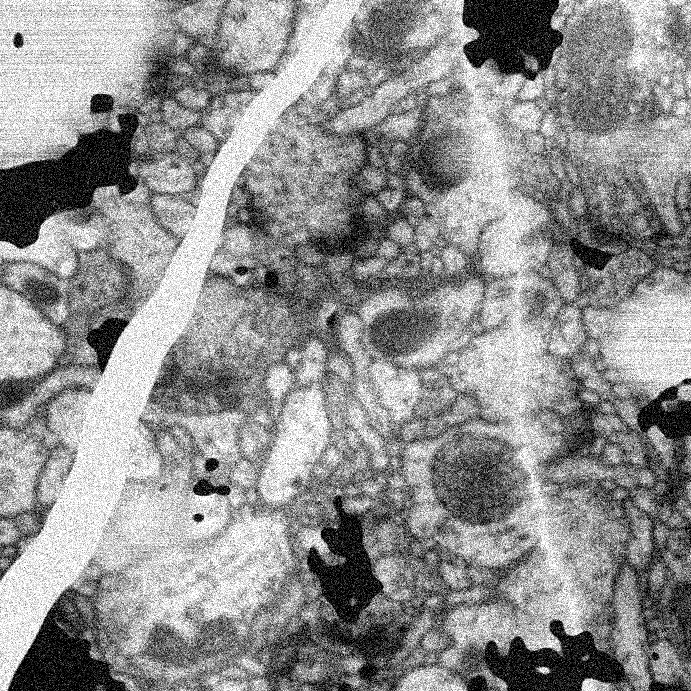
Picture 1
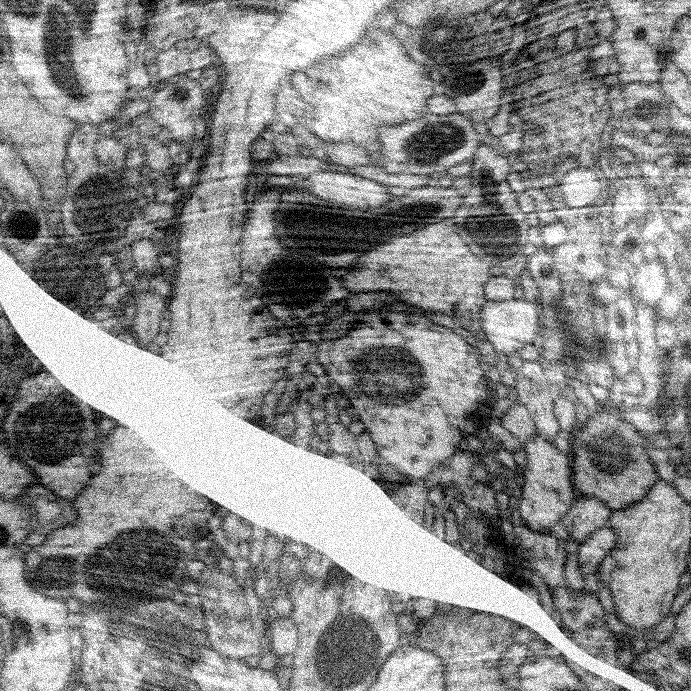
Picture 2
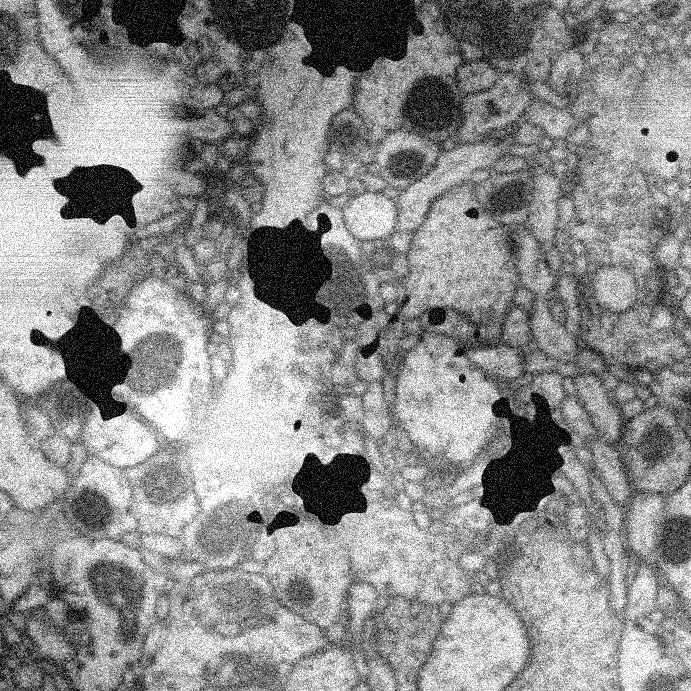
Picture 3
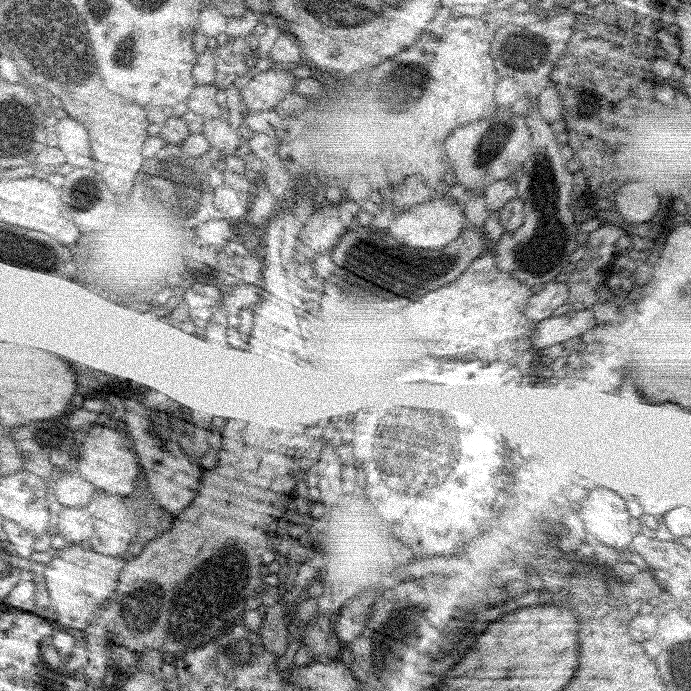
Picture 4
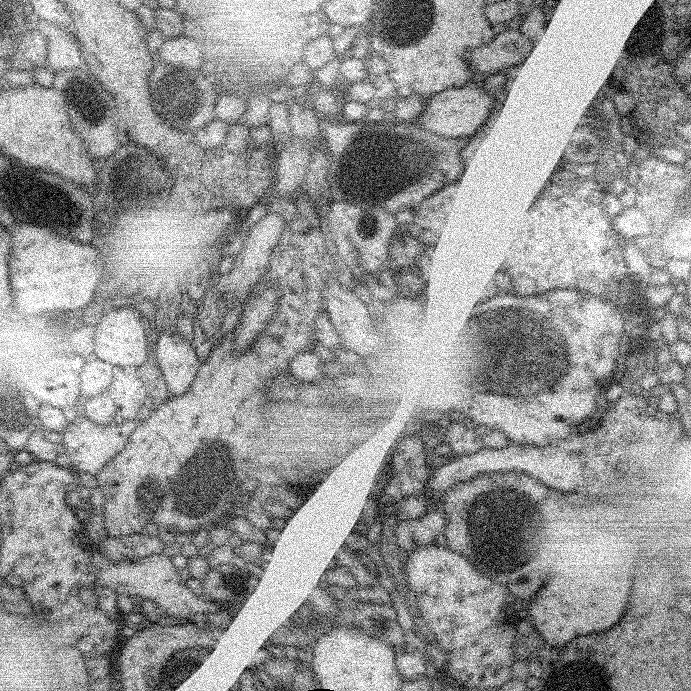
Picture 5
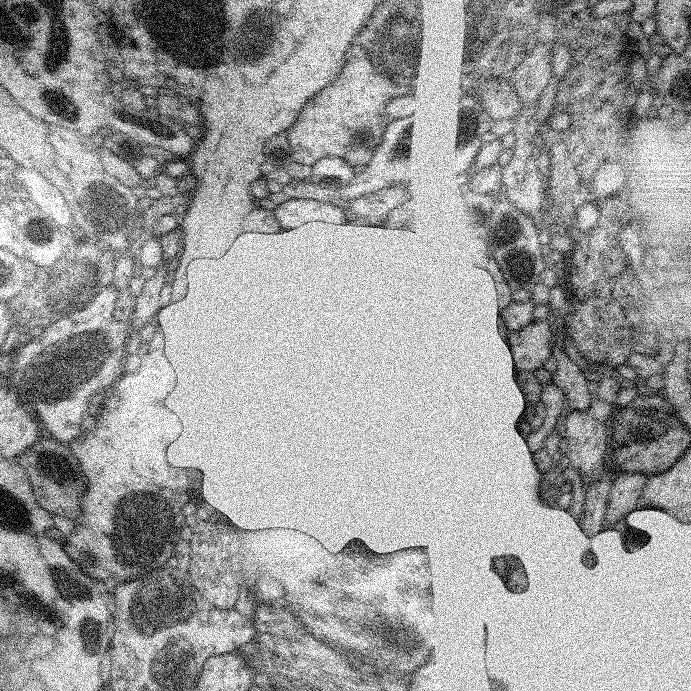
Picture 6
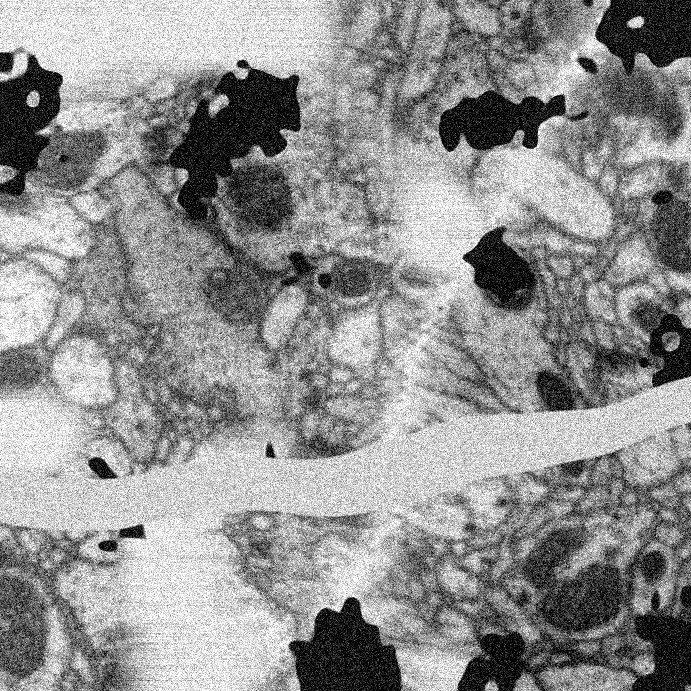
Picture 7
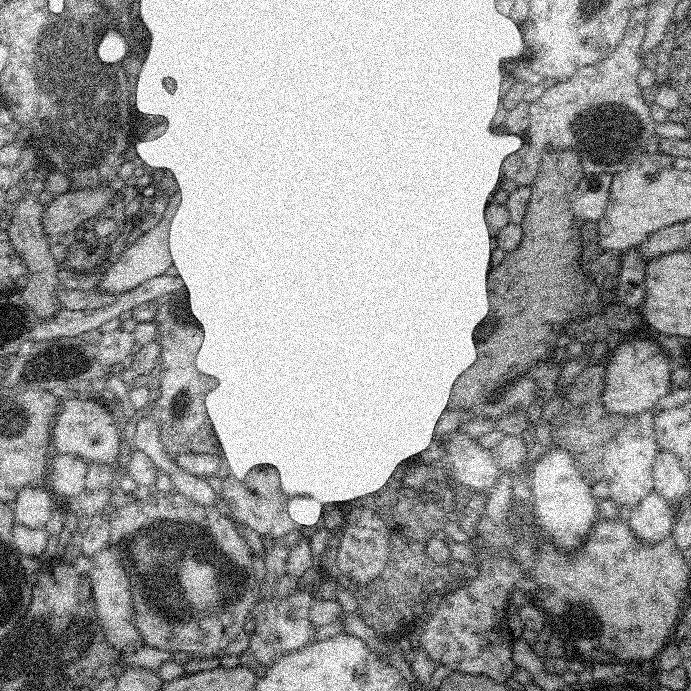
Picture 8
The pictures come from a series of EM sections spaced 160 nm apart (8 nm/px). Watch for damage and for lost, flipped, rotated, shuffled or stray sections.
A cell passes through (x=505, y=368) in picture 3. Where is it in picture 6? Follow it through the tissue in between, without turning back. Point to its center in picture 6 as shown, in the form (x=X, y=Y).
(x=528, y=349)

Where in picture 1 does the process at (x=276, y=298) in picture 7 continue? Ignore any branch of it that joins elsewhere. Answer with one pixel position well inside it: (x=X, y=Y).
(x=299, y=439)

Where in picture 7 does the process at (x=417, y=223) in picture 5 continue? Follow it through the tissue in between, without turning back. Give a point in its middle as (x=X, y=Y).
(x=493, y=319)

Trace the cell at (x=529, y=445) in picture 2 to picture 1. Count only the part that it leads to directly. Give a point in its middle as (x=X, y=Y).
(x=630, y=639)

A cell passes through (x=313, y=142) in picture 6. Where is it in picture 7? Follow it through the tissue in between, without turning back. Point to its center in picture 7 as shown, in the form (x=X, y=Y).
(x=436, y=147)

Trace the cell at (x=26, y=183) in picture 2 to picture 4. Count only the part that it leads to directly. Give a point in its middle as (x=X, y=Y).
(x=73, y=139)

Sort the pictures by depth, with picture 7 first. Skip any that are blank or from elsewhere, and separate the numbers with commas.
7, 8, 1, 5, 4, 2, 6, 3

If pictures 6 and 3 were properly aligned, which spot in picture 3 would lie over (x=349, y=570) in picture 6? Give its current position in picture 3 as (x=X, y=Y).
(x=421, y=553)

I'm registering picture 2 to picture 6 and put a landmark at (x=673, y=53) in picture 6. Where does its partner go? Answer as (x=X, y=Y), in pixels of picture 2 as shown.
(x=637, y=72)

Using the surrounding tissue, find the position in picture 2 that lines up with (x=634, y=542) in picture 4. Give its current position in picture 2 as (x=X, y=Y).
(x=550, y=558)

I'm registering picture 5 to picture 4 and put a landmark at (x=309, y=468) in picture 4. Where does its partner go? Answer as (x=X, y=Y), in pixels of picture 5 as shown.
(x=330, y=334)

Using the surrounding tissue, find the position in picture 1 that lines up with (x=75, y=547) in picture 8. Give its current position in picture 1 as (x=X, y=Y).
(x=673, y=519)

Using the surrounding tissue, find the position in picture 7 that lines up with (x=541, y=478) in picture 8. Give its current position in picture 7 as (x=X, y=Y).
(x=168, y=455)

